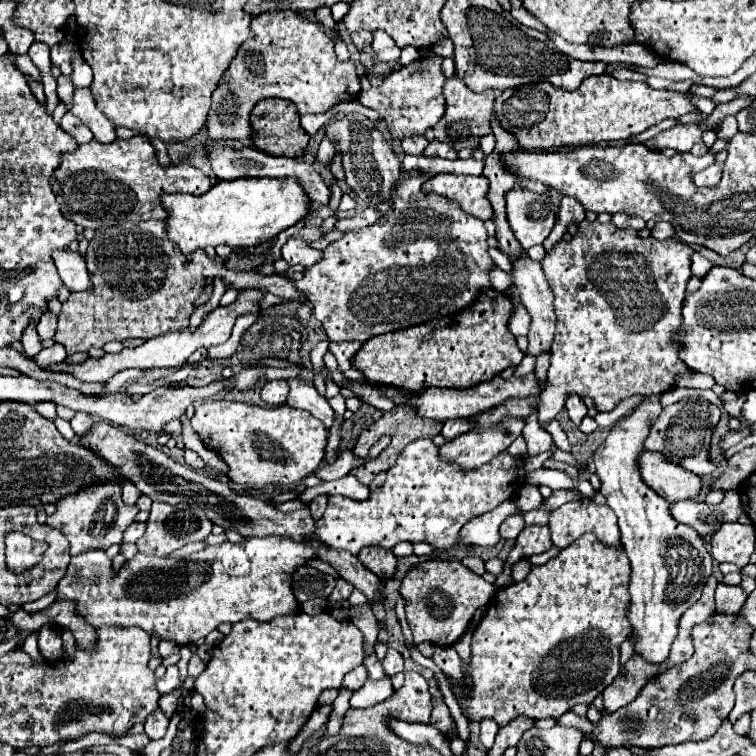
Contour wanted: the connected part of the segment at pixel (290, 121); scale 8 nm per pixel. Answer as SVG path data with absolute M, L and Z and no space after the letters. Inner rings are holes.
M262 99L254 105L250 113L250 127L252 127L252 145L268 155L280 157L302 157L306 145L310 141L308 133L300 127L300 115L296 105L286 99Z

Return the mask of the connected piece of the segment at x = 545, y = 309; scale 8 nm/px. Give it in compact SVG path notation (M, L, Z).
M522 251L518 257L514 257L512 263L514 263L512 277L514 277L516 293L520 295L522 305L528 309L528 313L532 317L530 331L528 331L528 341L530 341L528 353L534 355L534 357L538 357L542 351L548 351L550 345L552 345L552 335L554 335L554 327L556 327L556 315L554 315L554 307L552 307L554 295L552 295L552 289L550 289L548 281L544 279L542 265L538 261L532 261L526 251Z

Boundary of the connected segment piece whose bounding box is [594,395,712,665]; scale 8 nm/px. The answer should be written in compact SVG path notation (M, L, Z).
M650 395L634 413L622 417L618 425L612 427L606 441L594 451L596 475L602 481L600 493L618 517L622 545L632 567L628 585L630 607L626 617L632 625L634 653L652 665L662 665L668 659L682 613L700 599L702 587L712 575L712 555L704 539L692 527L672 519L668 501L660 499L660 495L644 483L638 469L648 429L660 411L660 395Z

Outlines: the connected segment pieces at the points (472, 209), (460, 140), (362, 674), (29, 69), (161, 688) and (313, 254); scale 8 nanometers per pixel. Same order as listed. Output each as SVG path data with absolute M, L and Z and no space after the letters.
M434 175L424 183L426 191L444 195L464 207L470 215L486 221L492 219L494 211L490 201L486 199L488 193L488 179L484 175Z
M452 75L450 79L446 79L444 85L444 97L446 97L446 113L440 119L440 123L436 123L432 129L426 131L426 137L432 139L440 139L444 143L450 143L452 147L456 147L458 151L464 147L478 147L478 141L490 133L490 119L492 119L492 105L496 99L496 91L488 89L484 93L474 93L472 89L466 87L466 83L458 77Z
M360 665L360 667L356 667L356 669L352 669L346 677L344 677L344 687L348 687L348 689L352 689L352 691L356 691L356 689L360 689L362 685L364 685L364 681L368 679L368 671L366 671L366 667L364 665Z
M16 55L16 65L24 75L30 75L36 83L42 83L42 75L40 75L38 67L32 63L32 59L28 55Z
M170 665L170 667L166 669L166 675L156 681L156 689L158 689L160 695L168 695L168 693L172 693L174 689L178 689L180 684L181 679L178 667L176 667L176 665Z
M288 239L282 247L282 257L290 263L290 265L304 265L304 267L310 267L312 263L316 263L320 259L322 251L316 251L312 247L308 247L308 243L304 243L302 239Z

